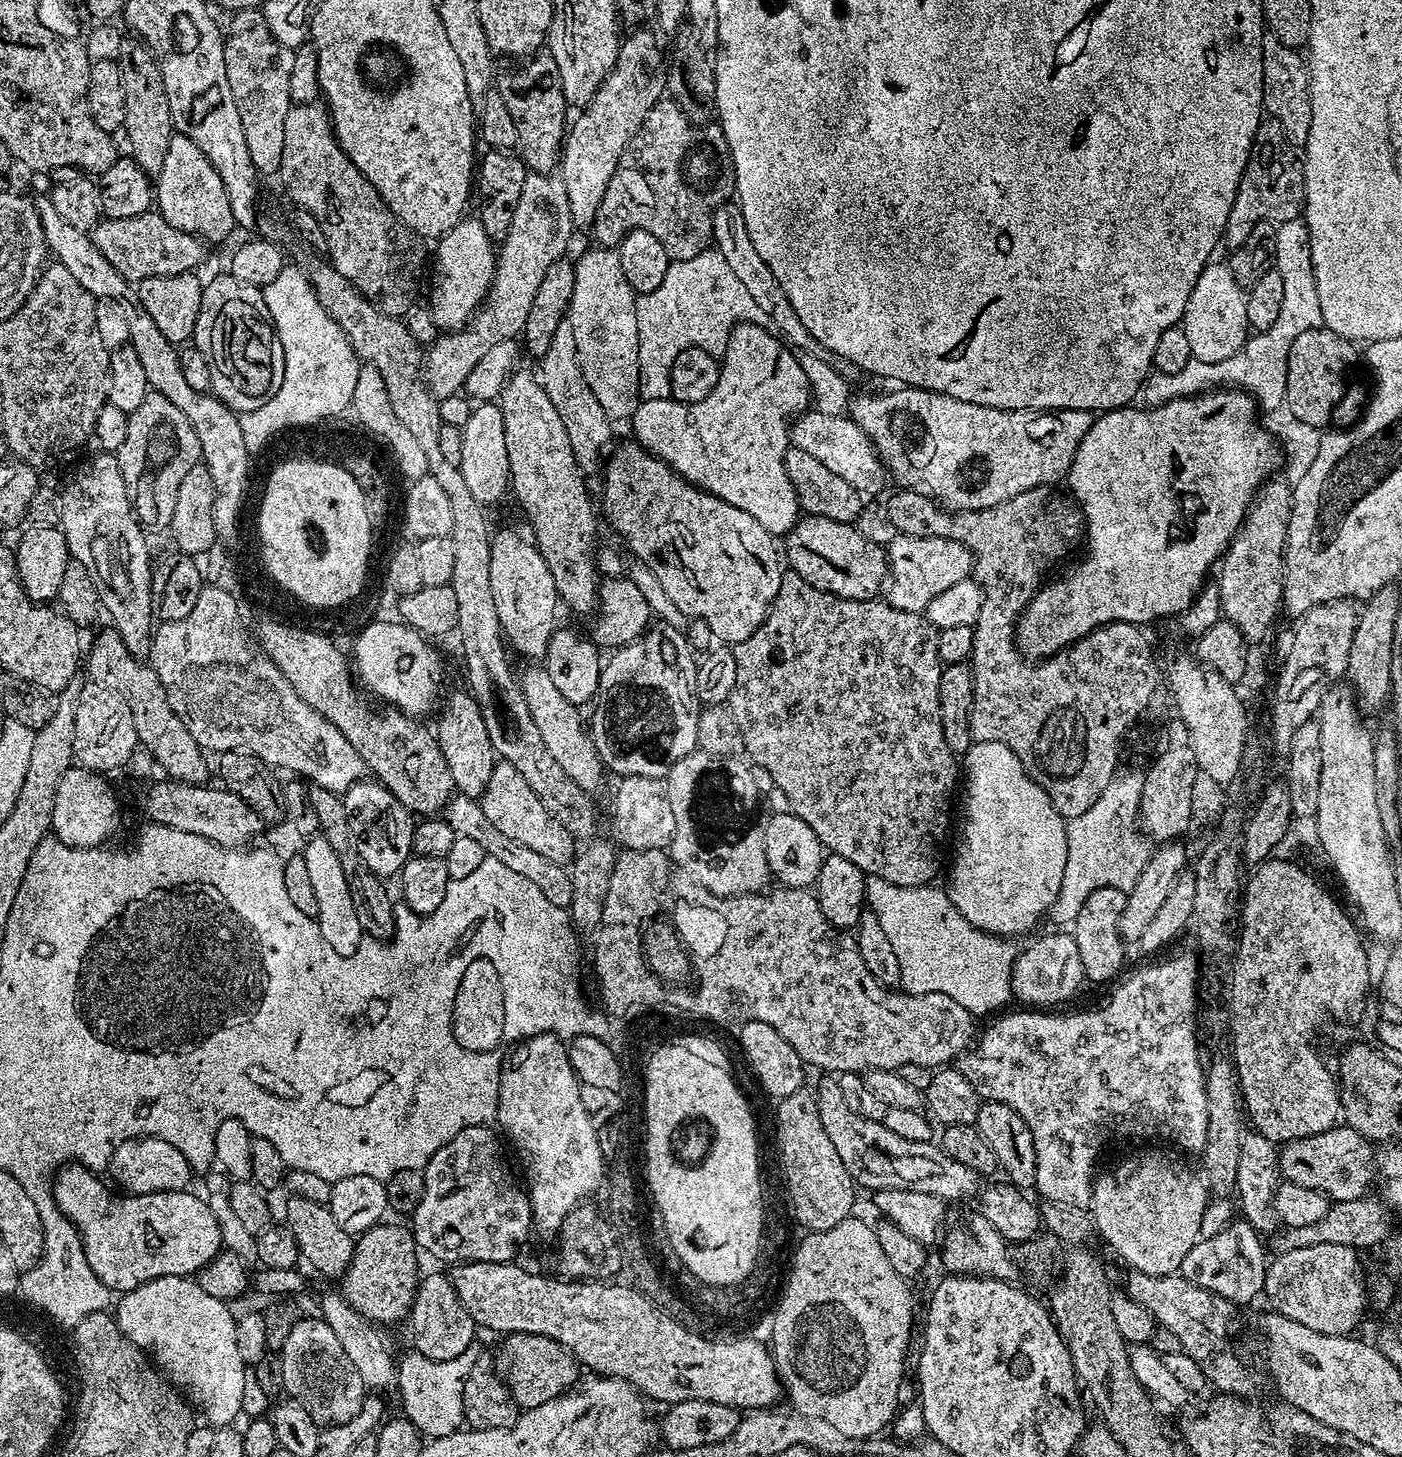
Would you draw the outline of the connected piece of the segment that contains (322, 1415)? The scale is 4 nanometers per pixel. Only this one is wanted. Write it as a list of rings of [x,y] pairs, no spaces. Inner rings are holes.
[[[322,1318],[298,1320],[278,1360],[285,1393],[303,1406],[318,1425],[336,1428],[350,1422],[365,1402],[366,1389],[354,1362],[350,1362],[346,1350],[342,1350],[342,1342],[338,1342],[334,1330]]]

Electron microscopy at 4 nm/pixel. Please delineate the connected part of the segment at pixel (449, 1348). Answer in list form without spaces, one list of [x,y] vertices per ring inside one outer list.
[[[426,1275],[419,1281],[419,1287],[416,1290],[416,1296],[412,1302],[410,1311],[410,1321],[412,1320],[412,1332],[416,1335],[416,1348],[421,1357],[432,1360],[450,1360],[457,1359],[468,1348],[473,1347],[476,1332],[478,1333],[478,1325],[473,1322],[472,1315],[464,1309],[463,1302],[456,1292],[456,1288],[452,1285],[451,1279],[444,1276],[428,1276]]]

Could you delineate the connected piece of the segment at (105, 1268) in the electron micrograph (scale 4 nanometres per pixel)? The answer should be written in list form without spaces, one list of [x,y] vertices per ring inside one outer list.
[[[72,1164],[67,1168],[61,1169],[56,1173],[52,1182],[52,1197],[56,1200],[56,1208],[64,1217],[76,1228],[76,1233],[80,1235],[80,1241],[84,1247],[86,1254],[86,1262],[90,1266],[90,1270],[94,1270],[94,1274],[105,1284],[113,1293],[128,1292],[124,1294],[132,1294],[141,1286],[147,1286],[157,1280],[163,1280],[165,1276],[179,1276],[181,1278],[191,1277],[193,1274],[199,1273],[200,1269],[211,1263],[213,1259],[220,1255],[222,1245],[220,1240],[220,1232],[218,1222],[215,1220],[214,1214],[208,1208],[207,1203],[199,1196],[191,1196],[191,1191],[185,1190],[179,1193],[165,1193],[162,1196],[133,1196],[131,1194],[119,1194],[115,1196],[102,1181],[99,1180],[97,1173],[87,1170],[81,1165]]]

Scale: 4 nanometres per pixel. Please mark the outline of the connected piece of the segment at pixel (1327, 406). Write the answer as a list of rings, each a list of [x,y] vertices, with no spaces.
[[[1311,334],[1301,337],[1292,346],[1287,359],[1287,413],[1292,414],[1298,423],[1320,430],[1331,422],[1335,414],[1348,422],[1359,417],[1361,405],[1359,408],[1346,396],[1346,380],[1352,364],[1358,360],[1353,350],[1322,334]]]

